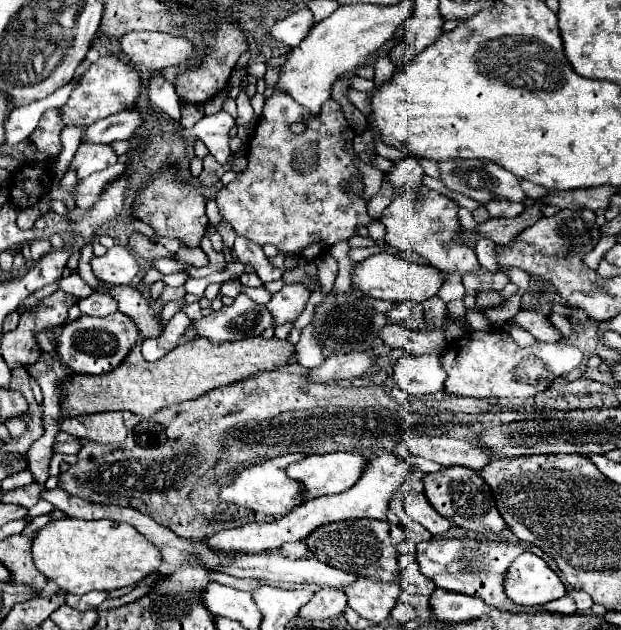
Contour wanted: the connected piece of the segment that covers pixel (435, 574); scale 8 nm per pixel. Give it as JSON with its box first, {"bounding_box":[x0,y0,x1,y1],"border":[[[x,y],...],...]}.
{"bounding_box":[418,537,528,613],"border":[[[432,537],[430,541],[418,543],[418,565],[420,571],[436,583],[436,587],[462,595],[476,595],[490,607],[510,613],[522,613],[528,611],[528,607],[512,603],[512,599],[508,599],[508,595],[504,593],[506,571],[520,553],[524,553],[524,547],[520,543],[510,543],[510,541]]]}

